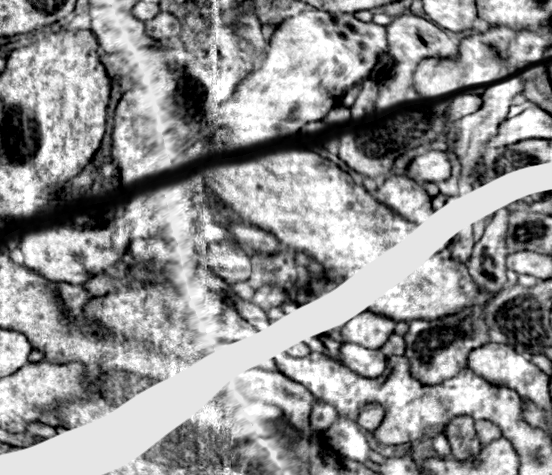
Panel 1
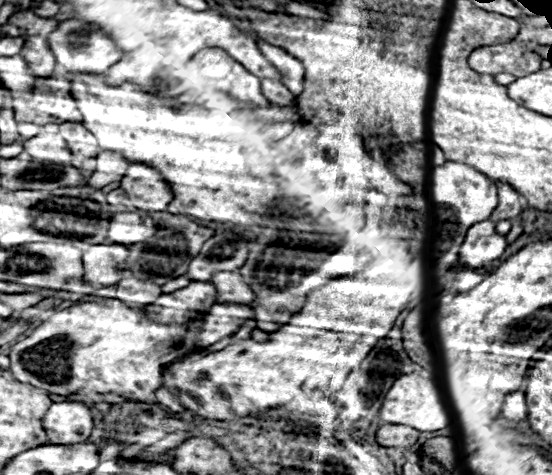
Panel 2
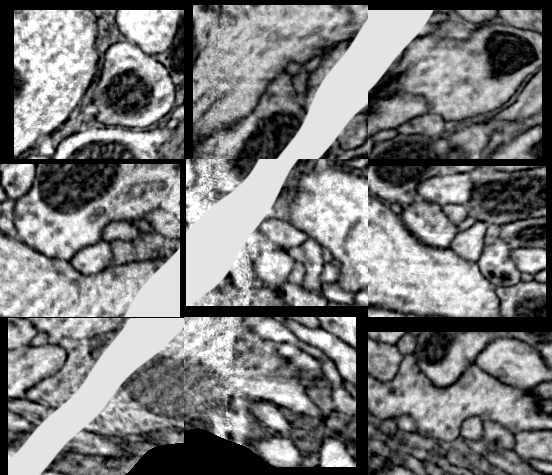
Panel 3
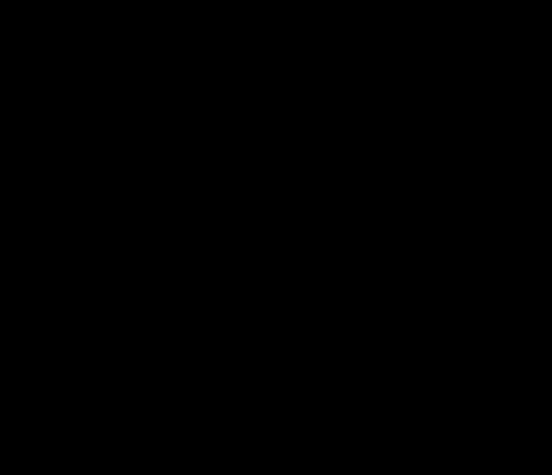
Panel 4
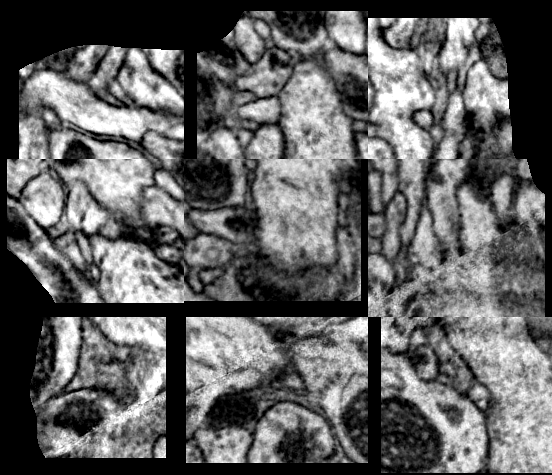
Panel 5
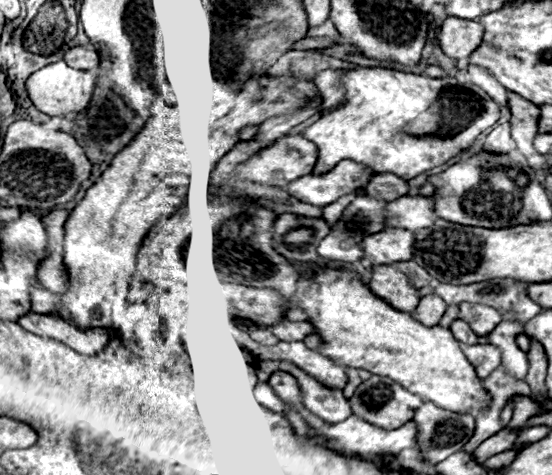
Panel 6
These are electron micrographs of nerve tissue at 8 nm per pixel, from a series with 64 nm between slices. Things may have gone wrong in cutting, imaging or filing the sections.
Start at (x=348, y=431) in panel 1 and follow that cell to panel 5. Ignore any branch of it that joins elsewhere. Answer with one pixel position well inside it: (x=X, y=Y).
(x=455, y=121)

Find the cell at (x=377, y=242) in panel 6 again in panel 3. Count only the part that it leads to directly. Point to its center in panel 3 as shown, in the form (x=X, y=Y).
(x=455, y=189)

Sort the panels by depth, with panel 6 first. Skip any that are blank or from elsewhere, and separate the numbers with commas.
6, 2, 3, 5, 1

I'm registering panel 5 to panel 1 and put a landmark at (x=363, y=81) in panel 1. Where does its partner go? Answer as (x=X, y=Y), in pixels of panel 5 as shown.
(x=148, y=247)

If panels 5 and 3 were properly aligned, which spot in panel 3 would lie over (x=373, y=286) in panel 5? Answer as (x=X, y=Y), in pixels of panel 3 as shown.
(x=260, y=252)

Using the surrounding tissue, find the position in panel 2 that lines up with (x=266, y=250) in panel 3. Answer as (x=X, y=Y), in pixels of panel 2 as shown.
(x=314, y=161)

